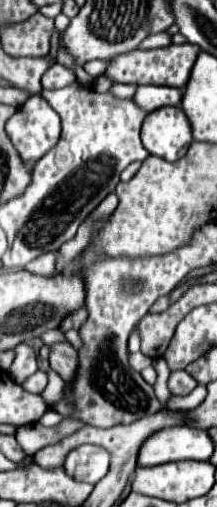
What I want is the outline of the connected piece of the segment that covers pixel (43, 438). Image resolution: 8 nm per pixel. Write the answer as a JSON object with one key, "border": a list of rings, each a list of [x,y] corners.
{"border":[[[66,419],[64,423],[60,423],[58,427],[54,429],[46,429],[42,427],[40,423],[34,423],[34,425],[24,425],[16,431],[16,441],[18,445],[22,447],[22,451],[26,455],[34,455],[36,451],[40,451],[42,447],[46,445],[52,445],[56,441],[60,441],[60,437],[68,435],[68,433],[74,433],[74,429],[82,427],[84,423],[78,423],[76,419]]]}

